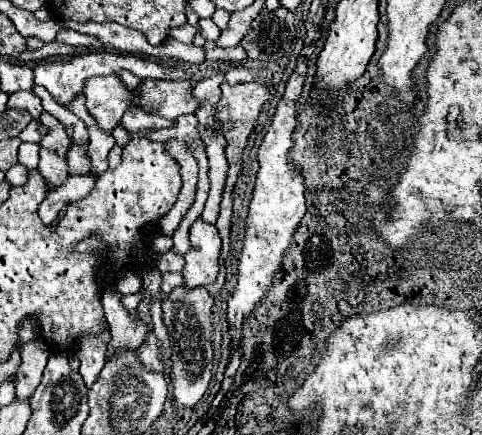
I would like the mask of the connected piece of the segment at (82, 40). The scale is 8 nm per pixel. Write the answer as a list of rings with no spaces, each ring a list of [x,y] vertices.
[[[61,29],[57,33],[57,41],[59,43],[67,43],[67,45],[75,45],[75,47],[91,47],[91,45],[99,47],[99,39],[97,37],[83,35],[83,33],[73,31],[73,29]]]

